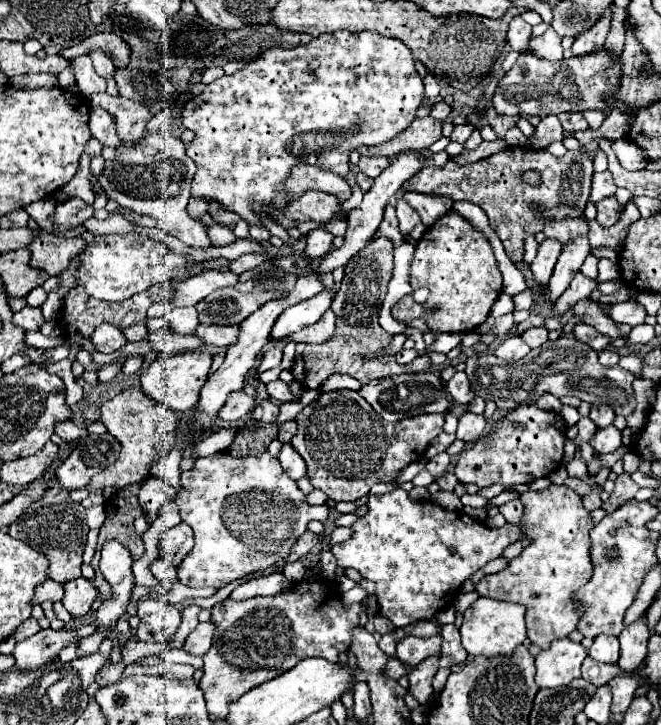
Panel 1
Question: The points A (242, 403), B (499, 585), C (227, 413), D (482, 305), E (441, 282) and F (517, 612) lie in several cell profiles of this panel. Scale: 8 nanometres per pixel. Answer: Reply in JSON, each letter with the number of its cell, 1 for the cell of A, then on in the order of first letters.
{"A":1,"B":2,"C":1,"D":3,"E":3,"F":4}

